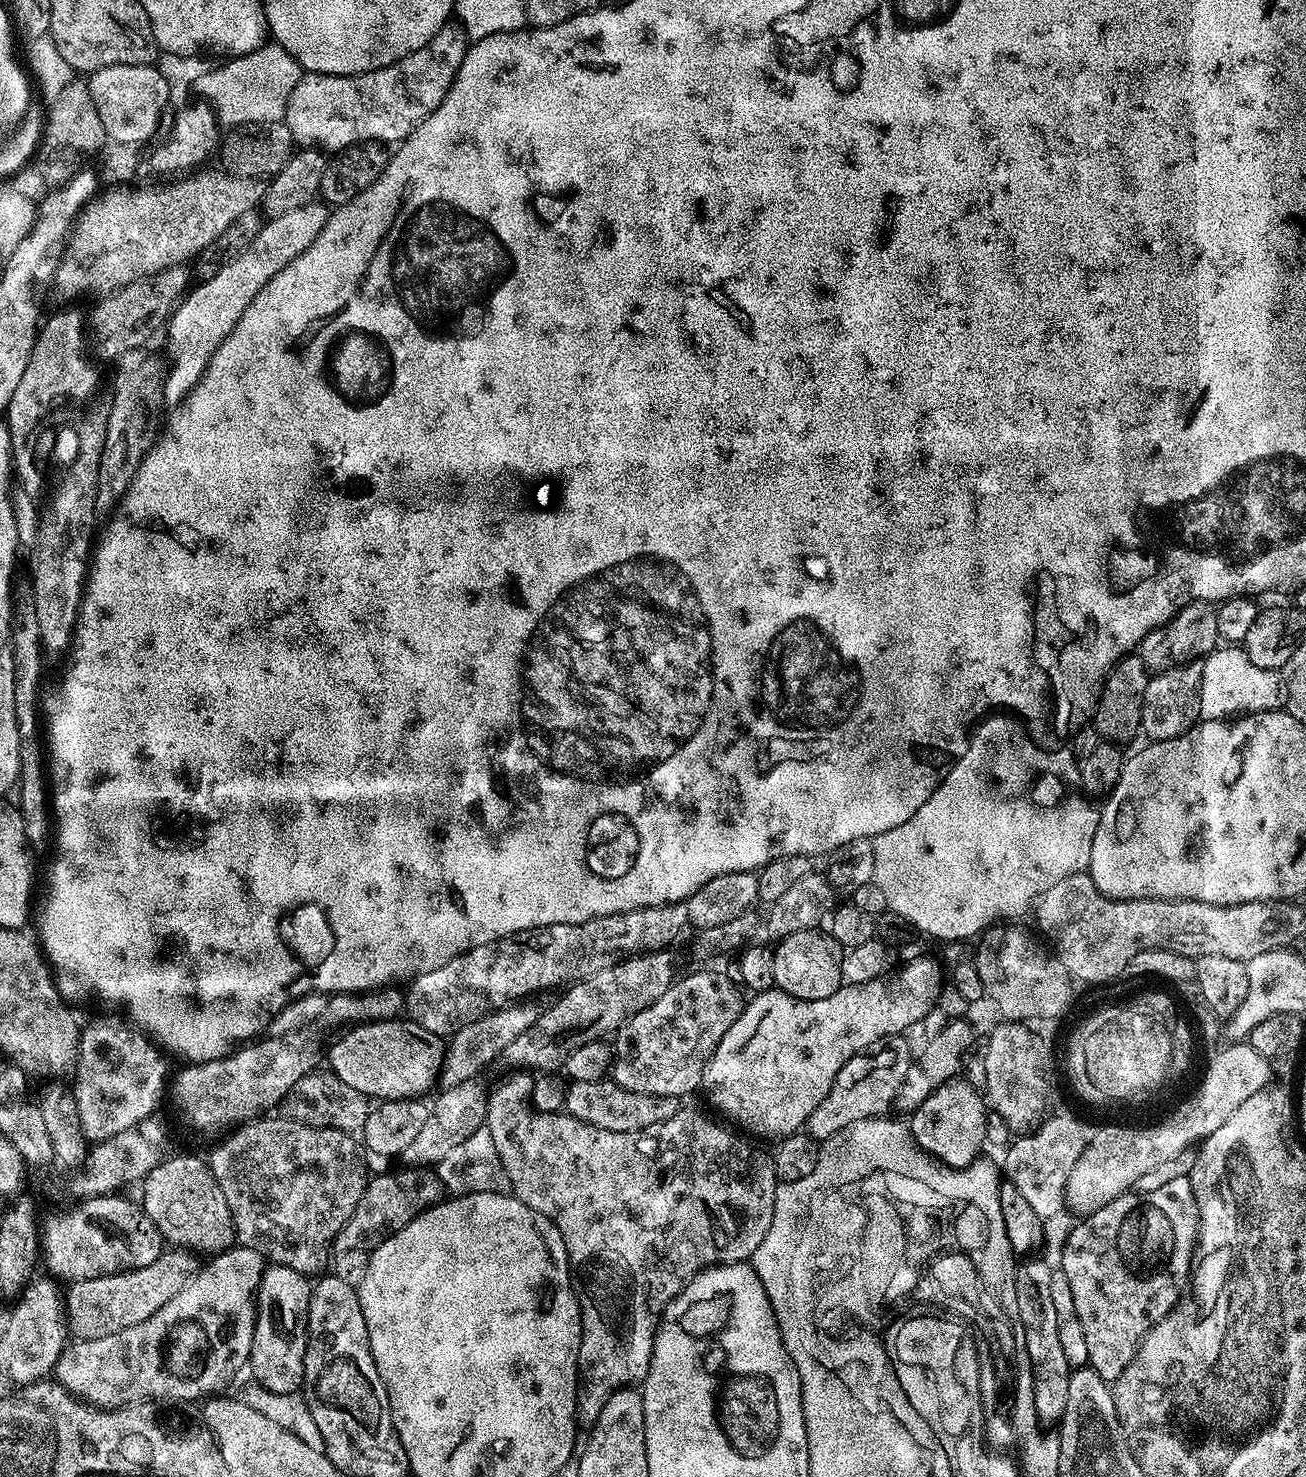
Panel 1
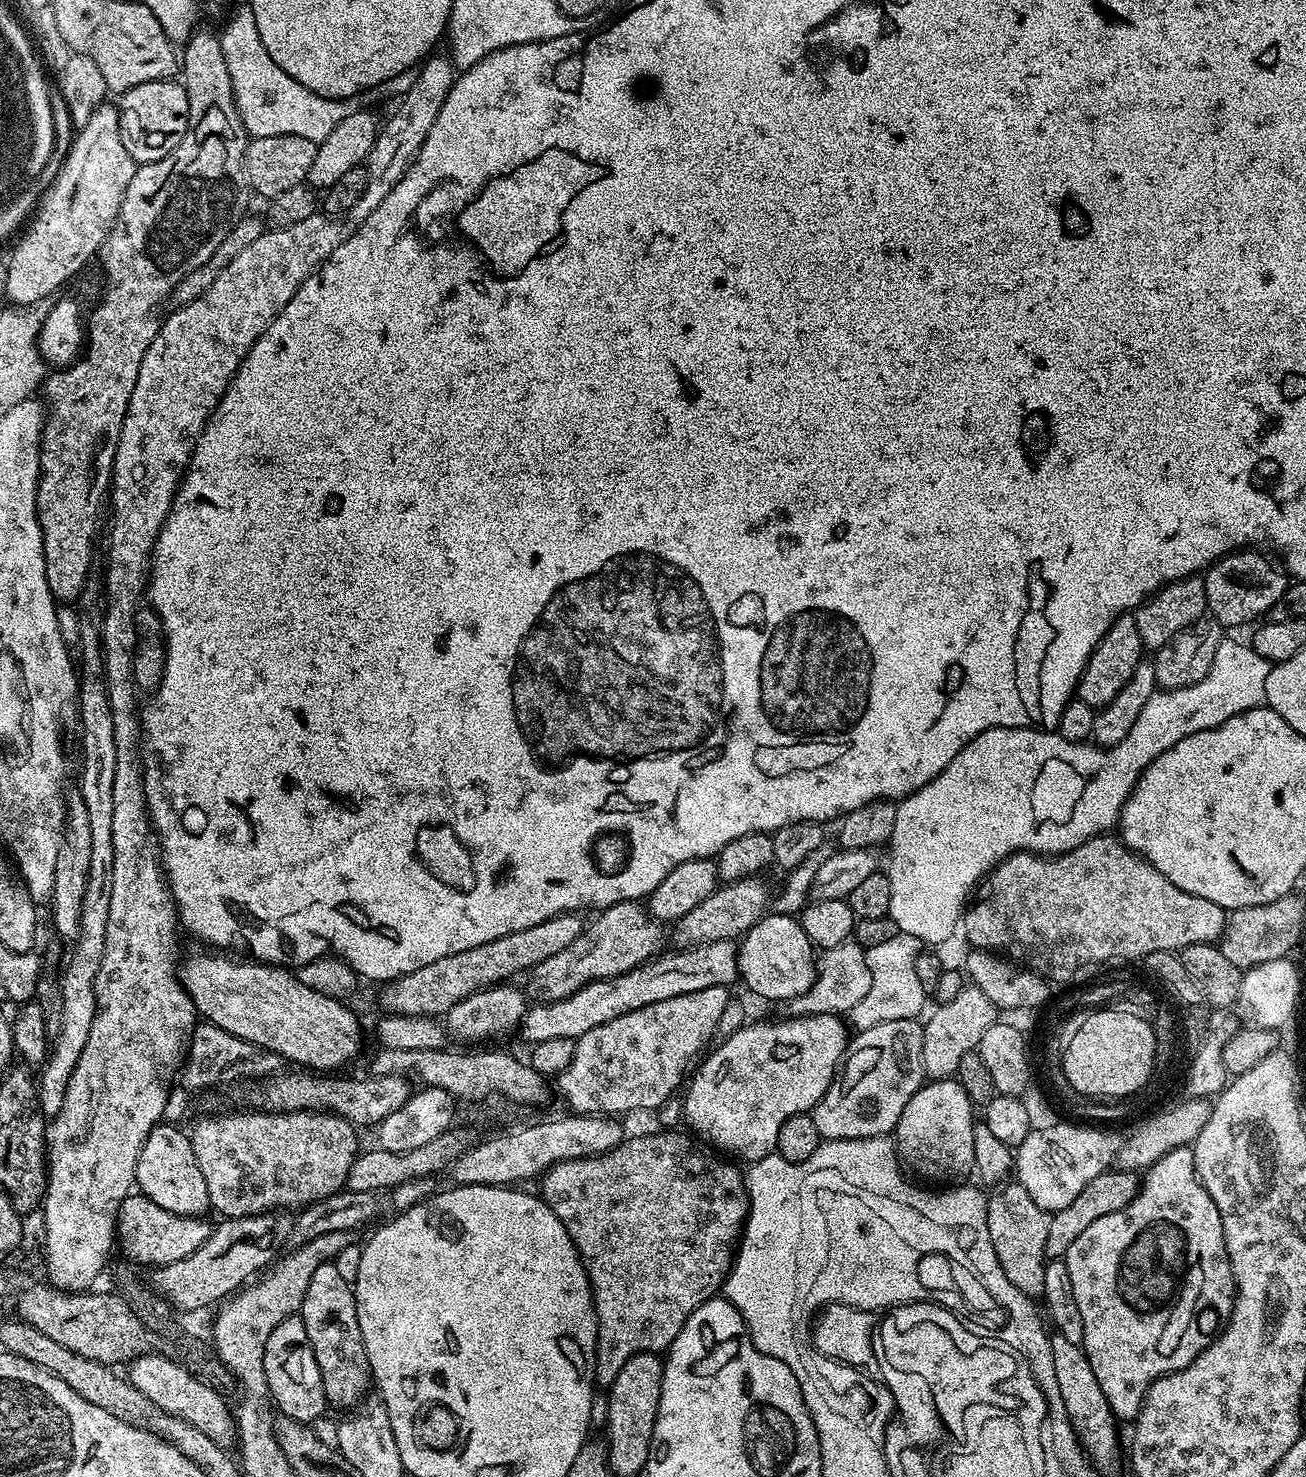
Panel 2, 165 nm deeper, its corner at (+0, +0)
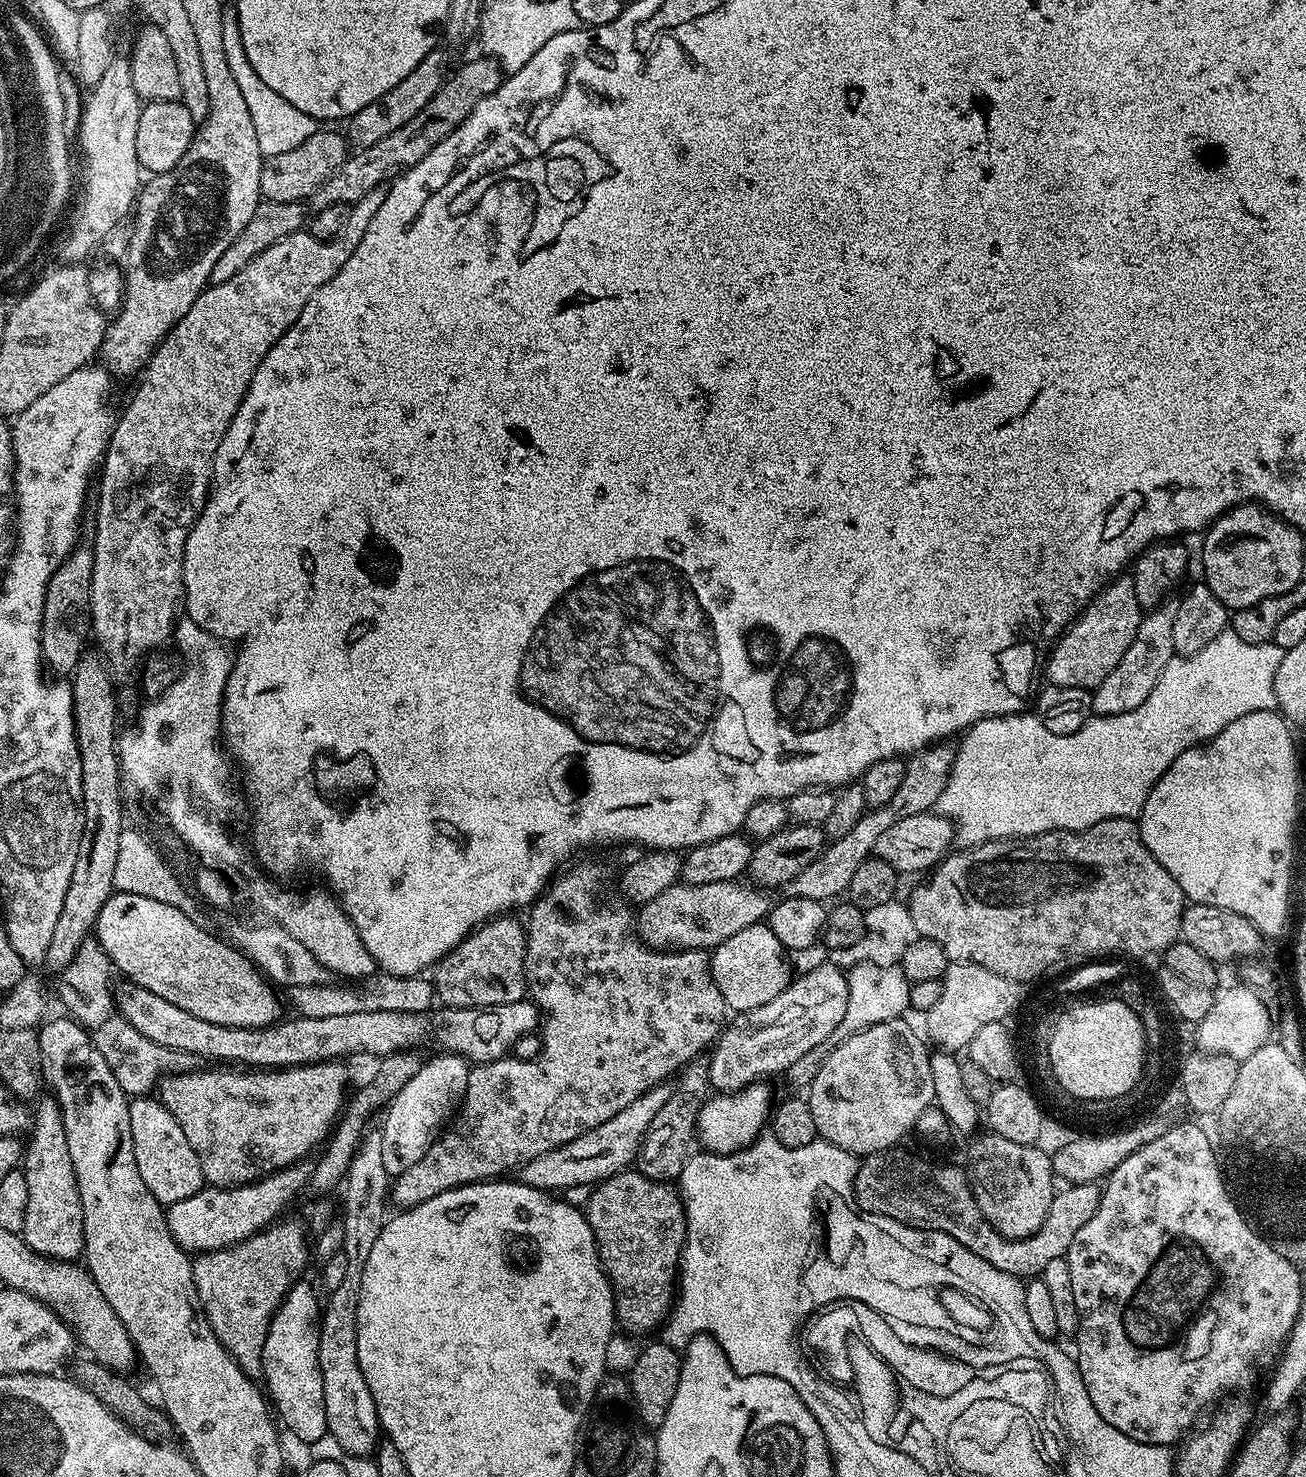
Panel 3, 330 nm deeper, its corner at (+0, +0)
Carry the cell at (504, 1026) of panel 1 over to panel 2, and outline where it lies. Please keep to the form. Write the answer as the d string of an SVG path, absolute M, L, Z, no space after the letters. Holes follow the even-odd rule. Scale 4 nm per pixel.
M623 900L611 904L597 916L600 917L593 924L591 921L583 934L574 938L570 946L566 946L566 950L546 958L546 962L542 962L531 973L532 981L529 982L528 988L526 987L526 992L533 1001L561 1000L582 990L582 986L590 982L626 974L639 964L649 963L663 949L660 947L663 946L664 940L666 944L665 925L652 919L643 903Z

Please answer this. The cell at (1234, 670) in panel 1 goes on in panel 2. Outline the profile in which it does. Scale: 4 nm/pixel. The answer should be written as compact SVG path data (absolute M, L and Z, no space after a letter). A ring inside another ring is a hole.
M1221 639L1218 650L1214 654L1214 662L1210 666L1210 674L1206 674L1206 678L1202 678L1202 682L1194 682L1194 686L1157 690L1153 696L1146 698L1146 706L1142 706L1142 714L1138 714L1134 727L1130 729L1130 734L1126 734L1126 738L1122 738L1122 742L1118 742L1112 748L1102 748L1091 742L1083 744L1066 742L1066 738L1062 738L1059 732L1055 730L1041 730L1035 726L1030 728L991 728L982 734L978 734L952 759L950 766L946 766L946 770L942 770L942 774L938 774L938 778L926 782L926 786L922 786L917 792L912 792L908 796L903 797L896 804L894 830L892 831L892 839L890 841L892 857L886 860L886 871L890 878L890 910L888 915L891 916L897 929L922 940L925 945L936 946L932 944L942 943L955 928L957 931L965 907L969 903L976 885L997 864L1002 863L1007 856L1013 856L1016 852L1034 852L1042 856L1059 856L1062 852L1069 852L1078 846L1082 846L1082 842L1086 842L1091 836L1102 836L1111 833L1117 827L1122 806L1130 798L1138 778L1144 773L1144 768L1150 766L1150 762L1154 762L1154 758L1158 758L1158 754L1170 750L1170 746L1182 742L1182 738L1190 738L1190 734L1198 734L1202 730L1210 730L1214 726L1222 726L1222 722L1226 722L1226 718L1234 718L1246 710L1259 708L1265 703L1264 695L1266 694L1266 678L1268 677L1269 667L1270 661L1259 656L1252 649L1251 643L1244 642L1244 644L1239 644L1236 640Z

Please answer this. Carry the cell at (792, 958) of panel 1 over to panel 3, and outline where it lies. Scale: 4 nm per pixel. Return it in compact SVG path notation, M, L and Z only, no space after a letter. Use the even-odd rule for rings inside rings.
M764 922L746 926L746 930L738 930L734 938L726 938L726 942L715 948L710 956L712 977L722 994L724 1005L733 1013L749 1012L778 998L790 982L787 958L782 942L774 938L774 932Z

